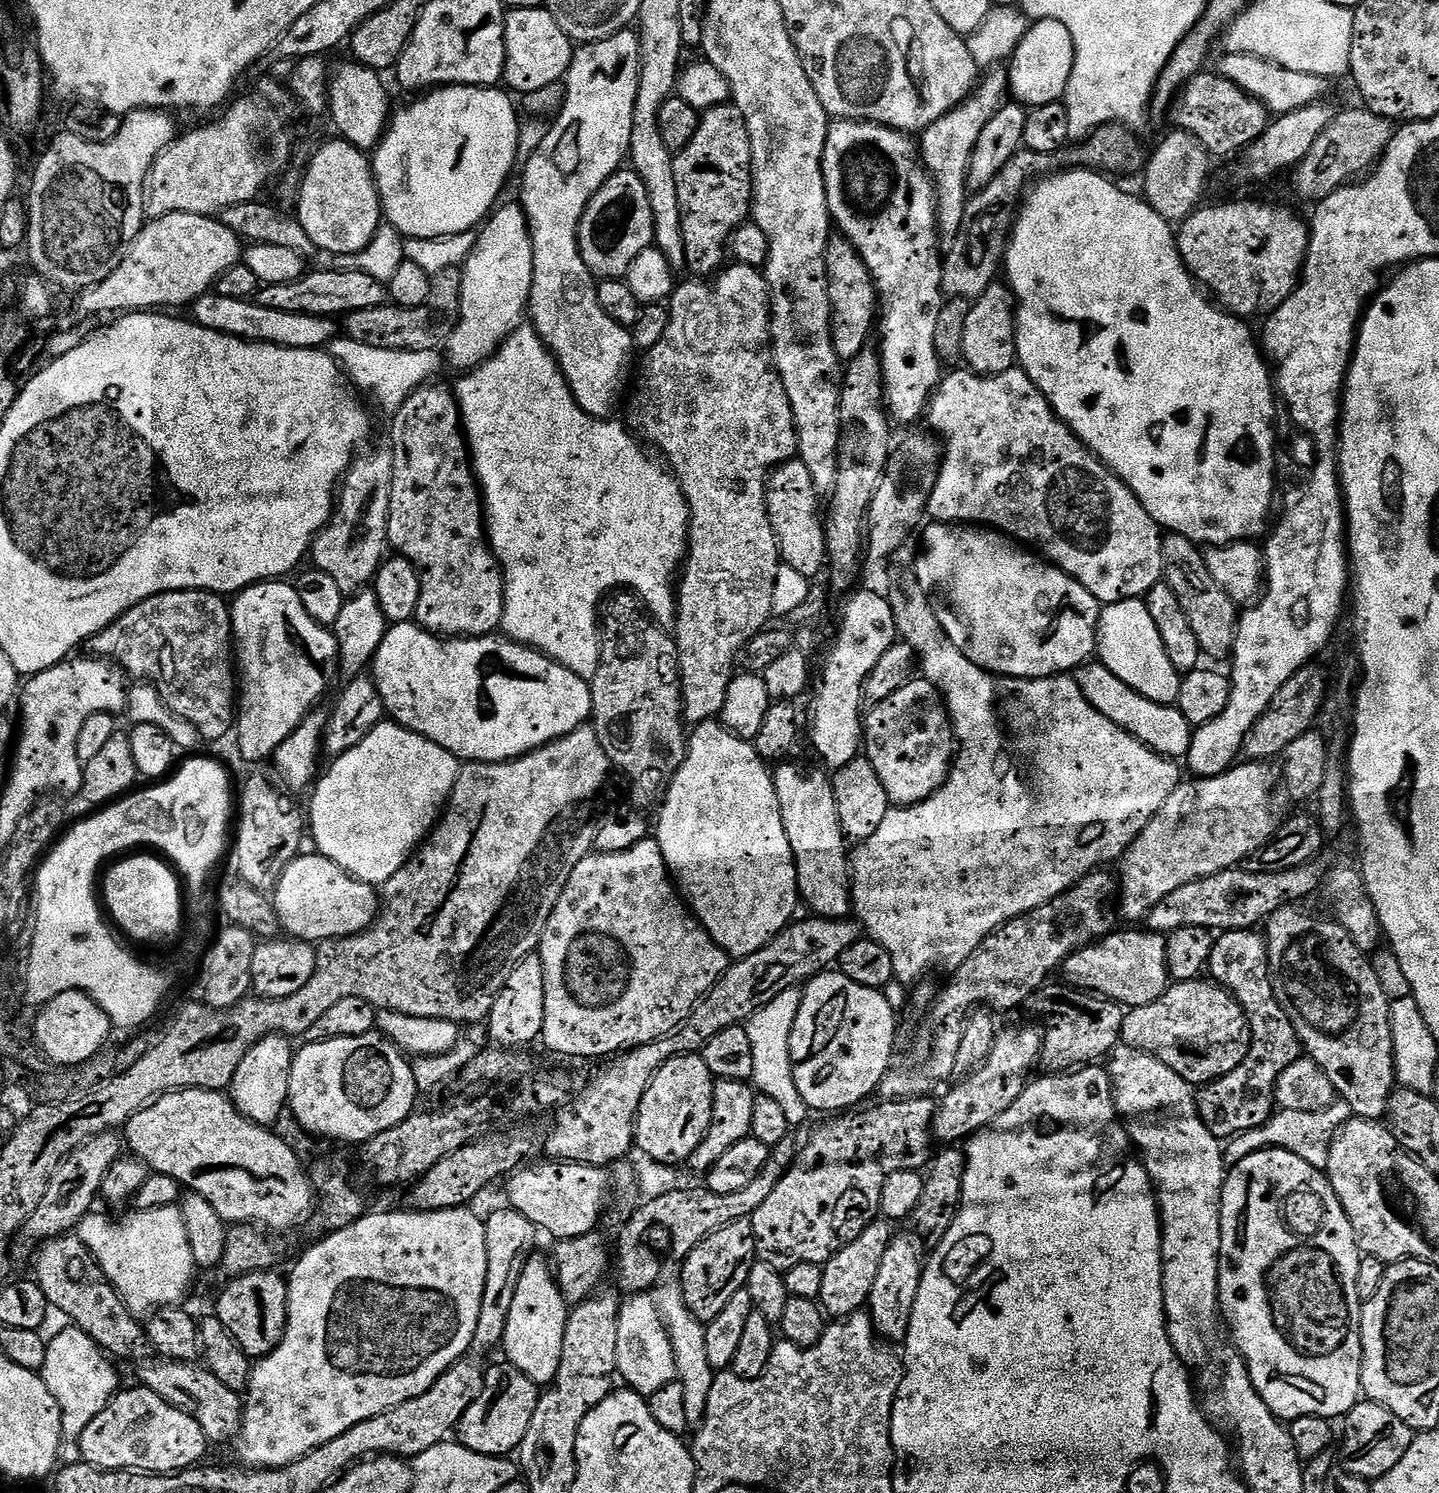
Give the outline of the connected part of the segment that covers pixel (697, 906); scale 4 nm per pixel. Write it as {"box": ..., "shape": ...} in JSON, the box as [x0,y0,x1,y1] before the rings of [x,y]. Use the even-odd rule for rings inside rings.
{"box":[654,719,798,958],"shape":[[[719,719],[707,720],[695,725],[688,738],[688,753],[682,766],[672,775],[672,782],[662,797],[664,809],[660,812],[660,821],[654,824],[654,839],[658,842],[664,865],[668,867],[668,875],[672,877],[683,901],[688,905],[693,916],[700,921],[700,925],[710,934],[712,941],[727,952],[729,957],[739,958],[749,956],[779,936],[780,931],[793,923],[797,915],[798,889],[796,887],[796,863],[790,850],[790,838],[786,838],[786,826],[782,826],[780,813],[780,799],[772,781],[773,773],[768,772],[769,765],[756,752],[755,743],[735,736],[729,728],[725,728]]]}

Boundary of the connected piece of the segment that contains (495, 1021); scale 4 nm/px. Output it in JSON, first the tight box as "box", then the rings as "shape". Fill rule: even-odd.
{"box":[486,954,546,1050],"shape":[[[533,954],[522,958],[522,962],[518,962],[518,966],[514,966],[510,978],[506,978],[506,986],[502,986],[502,990],[498,994],[498,998],[494,1002],[494,1006],[490,1010],[486,1021],[486,1029],[488,1028],[488,1036],[493,1045],[506,1048],[509,1050],[527,1049],[527,1044],[532,1044],[541,1039],[544,1035],[544,1023],[546,1022],[546,974],[542,970],[542,958],[539,954]]]}

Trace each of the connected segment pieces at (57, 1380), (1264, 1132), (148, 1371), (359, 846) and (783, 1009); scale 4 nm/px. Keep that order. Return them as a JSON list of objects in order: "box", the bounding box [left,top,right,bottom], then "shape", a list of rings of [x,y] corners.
[{"box":[40,1326,121,1466],"shape":[[[67,1326],[56,1337],[48,1340],[46,1362],[40,1367],[40,1377],[46,1382],[46,1390],[54,1394],[62,1410],[62,1430],[64,1442],[60,1446],[59,1463],[67,1466],[82,1461],[80,1435],[106,1410],[106,1406],[121,1391],[120,1376],[116,1373],[117,1365],[106,1355],[95,1341],[75,1326]]]},{"box":[1224,1099,1353,1170],"shape":[[[1336,1099],[1326,1110],[1303,1112],[1302,1110],[1280,1110],[1254,1130],[1233,1136],[1224,1148],[1224,1163],[1231,1166],[1242,1162],[1242,1158],[1250,1158],[1250,1154],[1260,1152],[1263,1148],[1281,1148],[1290,1154],[1298,1154],[1302,1162],[1310,1162],[1310,1166],[1321,1170],[1327,1169],[1330,1158],[1330,1146],[1341,1128],[1353,1119],[1350,1106],[1345,1100]]]},{"box":[139,1360,244,1442],"shape":[[[170,1360],[152,1362],[141,1368],[144,1369],[140,1372],[139,1383],[154,1394],[158,1394],[158,1398],[170,1402],[170,1406],[193,1416],[198,1426],[202,1426],[210,1442],[224,1440],[227,1436],[232,1438],[239,1433],[240,1421],[244,1414],[241,1393],[230,1390],[230,1386],[218,1382],[216,1375],[206,1366],[201,1366],[196,1362]]]},{"box":[306,722,462,886],"shape":[[[382,722],[354,750],[346,750],[331,761],[332,765],[317,779],[311,789],[312,805],[307,805],[306,820],[310,825],[310,840],[316,843],[315,851],[330,858],[354,878],[373,886],[383,886],[424,843],[436,827],[454,782],[462,767],[454,754],[442,750],[417,732],[395,722]]]},{"box":[746,988,810,1126],"shape":[[[787,988],[774,998],[774,1002],[766,1002],[746,1022],[750,1034],[750,1047],[754,1050],[754,1074],[751,1083],[757,1093],[774,1098],[778,1107],[786,1113],[789,1126],[796,1126],[810,1116],[808,1104],[798,1094],[798,1086],[794,1086],[794,1070],[790,1058],[790,1030],[794,1030],[794,1018],[798,1018],[798,1006],[802,995],[800,988]]]}]

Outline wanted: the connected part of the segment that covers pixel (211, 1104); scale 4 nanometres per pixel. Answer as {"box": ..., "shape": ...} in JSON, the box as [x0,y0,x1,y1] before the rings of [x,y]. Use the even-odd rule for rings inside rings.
{"box":[122,1088,314,1232],"shape":[[[181,1088],[179,1092],[166,1092],[156,1097],[147,1108],[141,1112],[133,1112],[128,1117],[126,1127],[123,1129],[122,1136],[132,1147],[131,1155],[137,1160],[144,1161],[152,1172],[161,1172],[170,1178],[174,1178],[185,1189],[202,1194],[202,1198],[206,1198],[206,1202],[210,1202],[210,1206],[214,1206],[214,1210],[218,1210],[218,1214],[229,1225],[234,1224],[250,1224],[253,1226],[263,1226],[265,1229],[273,1228],[276,1232],[284,1232],[287,1228],[296,1228],[299,1224],[304,1224],[308,1220],[308,1215],[314,1212],[314,1189],[312,1181],[306,1168],[300,1165],[300,1160],[296,1157],[296,1152],[283,1140],[280,1136],[275,1136],[271,1127],[255,1124],[244,1117],[234,1105],[231,1099],[224,1092],[207,1092],[201,1088]]]}

